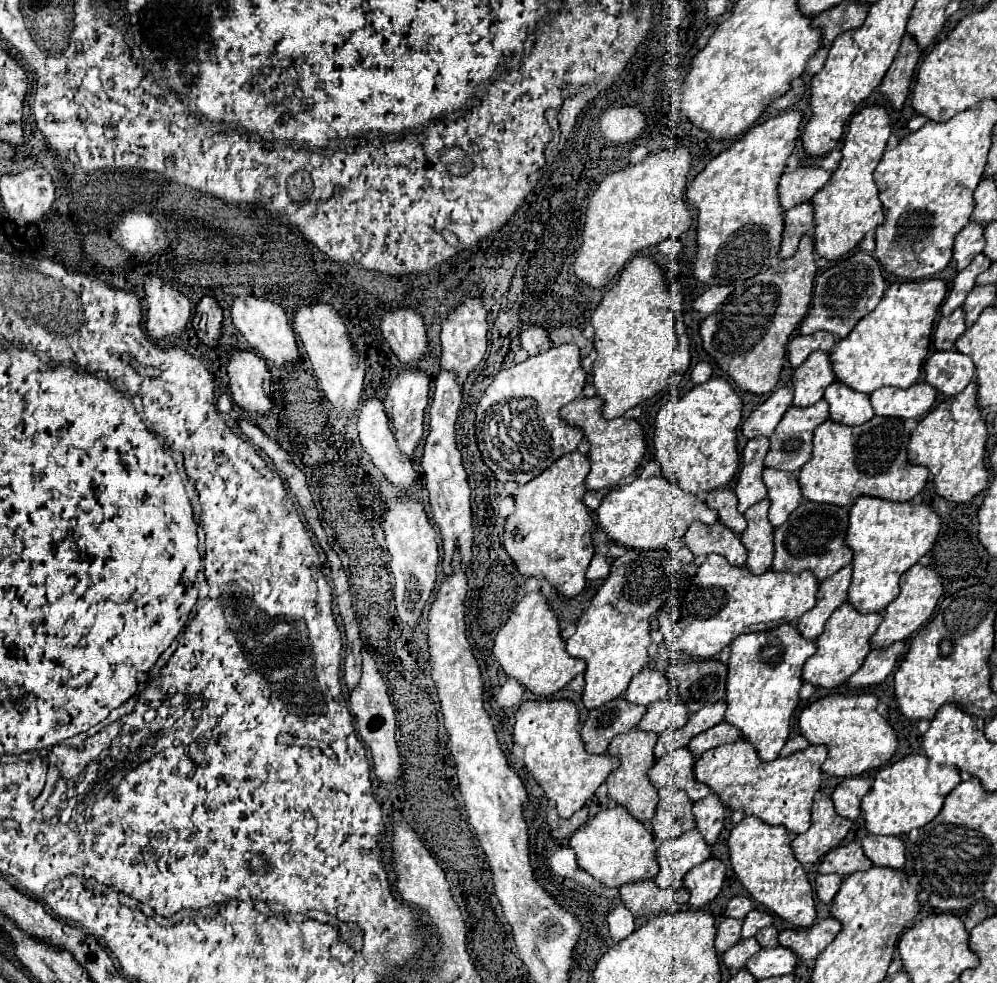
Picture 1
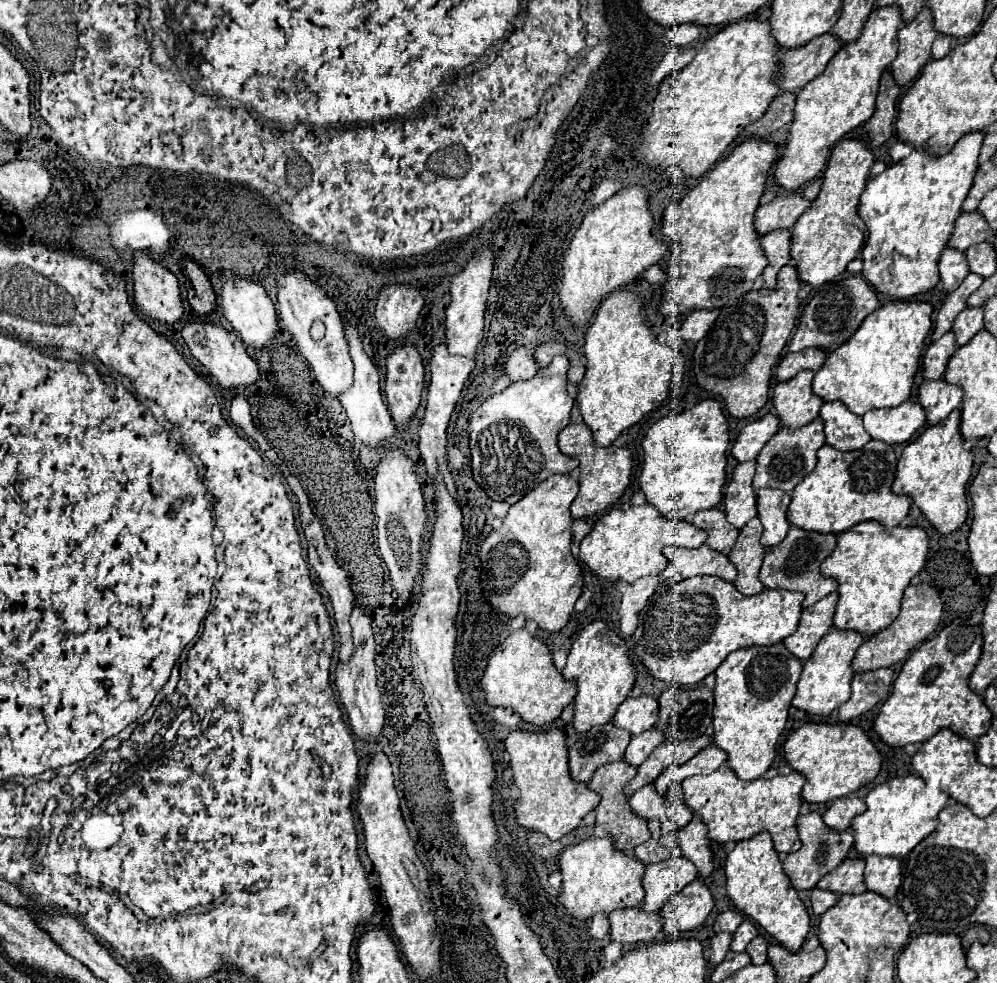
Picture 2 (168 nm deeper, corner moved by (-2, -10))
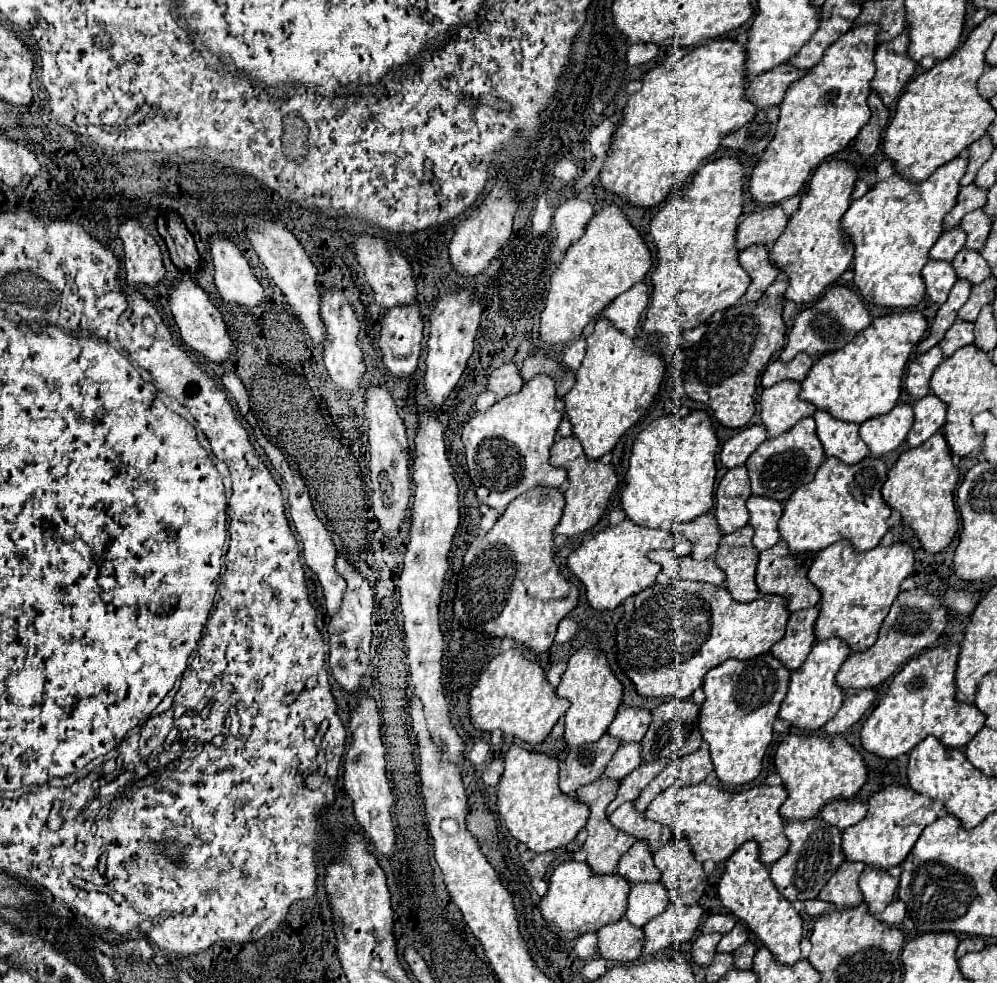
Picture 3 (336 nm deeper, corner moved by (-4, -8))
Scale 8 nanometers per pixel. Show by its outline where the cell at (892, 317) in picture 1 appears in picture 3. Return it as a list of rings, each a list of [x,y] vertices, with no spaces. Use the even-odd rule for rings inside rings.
[[[904,310],[878,316],[842,350],[818,358],[802,382],[800,398],[812,402],[818,410],[828,410],[834,418],[862,424],[868,418],[890,412],[902,392],[906,364],[916,350],[918,342],[926,336],[928,320],[922,312]],[[858,338],[864,340],[858,340]]]

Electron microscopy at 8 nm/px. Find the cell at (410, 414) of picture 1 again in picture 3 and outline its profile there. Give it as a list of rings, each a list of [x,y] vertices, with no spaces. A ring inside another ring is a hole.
[[[418,304],[388,310],[380,330],[382,360],[392,378],[410,378],[418,368],[422,344],[422,318]]]

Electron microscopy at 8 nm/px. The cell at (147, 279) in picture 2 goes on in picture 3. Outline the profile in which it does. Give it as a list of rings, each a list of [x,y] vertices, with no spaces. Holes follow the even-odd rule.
[[[126,218],[122,222],[120,238],[124,242],[124,264],[128,274],[126,280],[158,288],[166,276],[166,268],[162,264],[160,246],[156,240],[142,230],[136,218]]]

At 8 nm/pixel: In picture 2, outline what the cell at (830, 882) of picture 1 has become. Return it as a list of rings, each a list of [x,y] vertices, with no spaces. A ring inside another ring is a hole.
[[[814,888],[812,894],[810,894],[810,902],[812,902],[812,910],[814,910],[814,914],[820,916],[820,914],[824,914],[826,910],[830,910],[830,908],[838,902],[838,896],[832,894],[832,892]]]

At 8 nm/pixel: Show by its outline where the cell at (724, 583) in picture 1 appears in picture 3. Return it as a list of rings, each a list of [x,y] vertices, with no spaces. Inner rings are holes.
[[[678,580],[668,586],[654,584],[634,596],[634,614],[628,610],[618,622],[618,664],[624,668],[626,676],[636,684],[642,696],[662,696],[686,700],[702,684],[708,670],[722,664],[728,658],[750,660],[758,654],[768,652],[784,634],[788,624],[788,598],[778,594],[764,594],[752,602],[738,602],[722,586],[708,582]]]

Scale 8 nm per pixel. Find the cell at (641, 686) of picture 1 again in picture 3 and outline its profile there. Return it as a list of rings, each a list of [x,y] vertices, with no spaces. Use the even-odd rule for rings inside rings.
[[[620,706],[614,716],[608,734],[620,738],[622,742],[640,742],[652,722],[652,712],[634,706]]]

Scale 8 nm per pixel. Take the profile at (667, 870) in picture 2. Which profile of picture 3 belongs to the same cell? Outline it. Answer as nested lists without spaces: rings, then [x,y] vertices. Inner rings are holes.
[[[660,880],[638,882],[630,888],[626,920],[630,920],[634,926],[644,926],[654,916],[658,916],[666,904],[668,904],[668,892]]]

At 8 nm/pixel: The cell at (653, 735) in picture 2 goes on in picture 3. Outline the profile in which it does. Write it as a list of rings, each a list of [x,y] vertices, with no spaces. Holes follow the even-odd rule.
[[[624,742],[624,744],[620,744],[620,748],[612,756],[610,764],[606,766],[604,776],[622,780],[640,766],[640,760],[642,760],[642,744],[640,742]]]

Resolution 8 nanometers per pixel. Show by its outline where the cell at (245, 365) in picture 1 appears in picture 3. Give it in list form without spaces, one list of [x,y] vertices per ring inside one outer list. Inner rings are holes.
[[[182,274],[178,284],[174,286],[174,290],[170,292],[170,310],[174,314],[174,320],[180,328],[182,340],[196,352],[200,352],[202,356],[206,356],[210,362],[226,362],[228,358],[238,354],[238,348],[234,346],[234,340],[228,334],[228,328],[224,324],[222,314],[218,312],[218,308],[210,302],[208,294],[196,286],[196,278],[190,274]]]

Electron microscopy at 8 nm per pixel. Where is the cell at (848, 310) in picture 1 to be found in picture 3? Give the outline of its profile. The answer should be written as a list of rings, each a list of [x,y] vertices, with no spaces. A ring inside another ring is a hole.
[[[834,284],[830,286],[816,302],[812,302],[812,306],[804,308],[792,324],[792,330],[788,334],[788,344],[784,346],[780,360],[790,362],[796,354],[806,352],[812,358],[816,356],[824,356],[828,352],[840,350],[842,346],[846,346],[846,342],[850,342],[860,330],[864,330],[866,326],[870,326],[872,318],[870,312],[864,304],[864,300],[860,298],[860,294],[856,290],[850,290],[848,286],[840,286]]]

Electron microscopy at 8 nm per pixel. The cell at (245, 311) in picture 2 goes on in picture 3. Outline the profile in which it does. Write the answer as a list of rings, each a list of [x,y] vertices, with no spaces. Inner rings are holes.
[[[212,236],[210,254],[216,268],[214,282],[224,302],[238,304],[244,310],[254,310],[264,302],[266,292],[236,244],[226,238]]]

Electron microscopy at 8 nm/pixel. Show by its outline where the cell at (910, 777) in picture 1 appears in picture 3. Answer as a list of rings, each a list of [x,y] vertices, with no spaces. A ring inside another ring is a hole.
[[[892,784],[876,792],[868,800],[866,818],[842,832],[842,848],[846,860],[864,862],[876,868],[892,868],[896,864],[902,864],[904,858],[914,848],[922,830],[928,824],[932,824],[942,810],[944,804],[940,800],[932,800],[924,794],[916,794],[910,786]]]

